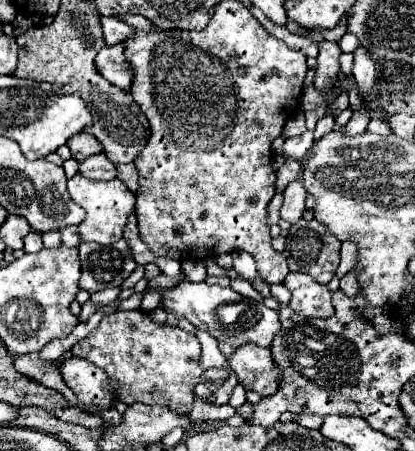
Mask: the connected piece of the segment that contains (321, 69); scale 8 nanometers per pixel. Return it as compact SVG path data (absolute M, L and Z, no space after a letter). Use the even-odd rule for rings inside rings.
M319 41L319 55L317 55L317 67L315 67L315 87L325 95L325 91L331 89L339 75L339 55L341 49L337 43L331 41Z

